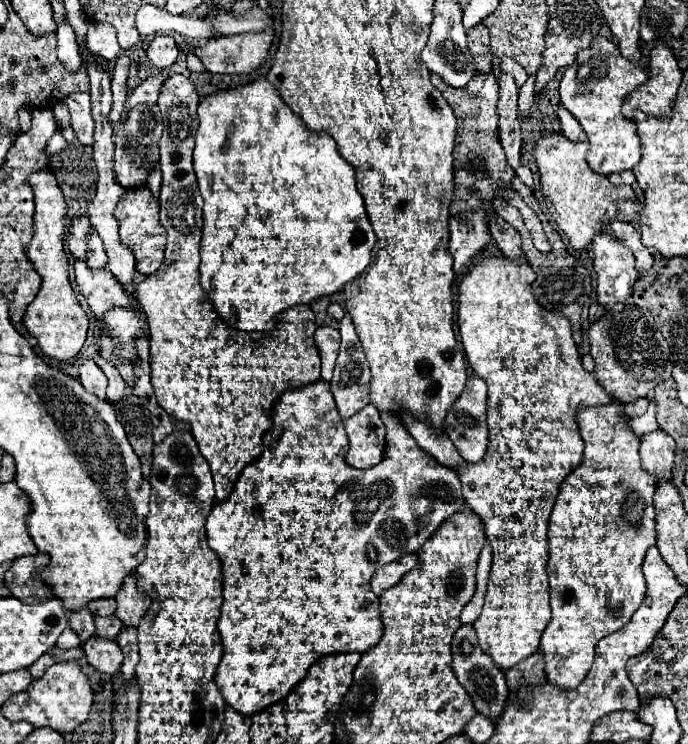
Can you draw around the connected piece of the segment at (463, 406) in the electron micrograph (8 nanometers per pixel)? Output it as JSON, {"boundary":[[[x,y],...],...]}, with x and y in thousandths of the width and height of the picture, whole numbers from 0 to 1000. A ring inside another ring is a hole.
{"boundary":[[[683,504],[669,536],[654,547],[648,558],[648,585],[657,590],[669,612],[680,622],[695,622],[709,601],[709,574],[706,574],[706,515],[695,504]]]}

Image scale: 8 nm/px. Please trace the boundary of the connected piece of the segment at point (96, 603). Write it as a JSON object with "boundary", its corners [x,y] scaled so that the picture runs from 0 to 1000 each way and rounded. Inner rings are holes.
{"boundary":[[[137,805],[134,810],[128,810],[128,819],[137,824],[137,827],[163,827],[166,819],[169,819],[169,810],[166,805]]]}

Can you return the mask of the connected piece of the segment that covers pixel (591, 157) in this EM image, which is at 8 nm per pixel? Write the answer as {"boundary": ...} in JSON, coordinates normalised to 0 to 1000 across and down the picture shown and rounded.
{"boundary":[[[875,47],[860,55],[860,63],[843,69],[834,87],[828,87],[817,101],[811,120],[814,136],[852,176],[858,190],[852,216],[872,235],[890,235],[898,230],[922,227],[933,214],[933,192],[924,176],[924,165],[913,163],[904,155],[904,141],[907,133],[927,117],[927,112],[933,114],[936,109],[942,109],[936,95],[907,79],[898,63]]]}

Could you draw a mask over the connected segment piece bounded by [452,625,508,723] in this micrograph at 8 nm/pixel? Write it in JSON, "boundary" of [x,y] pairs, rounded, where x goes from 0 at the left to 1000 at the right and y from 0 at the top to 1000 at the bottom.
{"boundary":[[[672,840],[657,859],[657,899],[666,910],[666,915],[672,918],[672,923],[680,929],[692,956],[703,964],[709,964],[715,972],[724,972],[735,940],[738,940],[738,923],[733,915],[733,905],[715,891],[715,886],[698,875],[695,859],[692,859],[692,848],[686,845],[686,840]]]}

